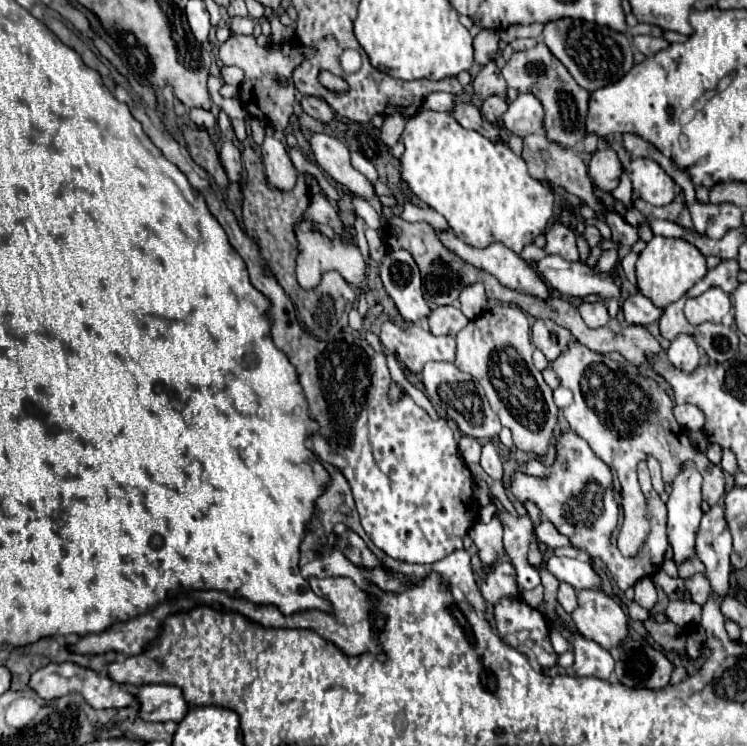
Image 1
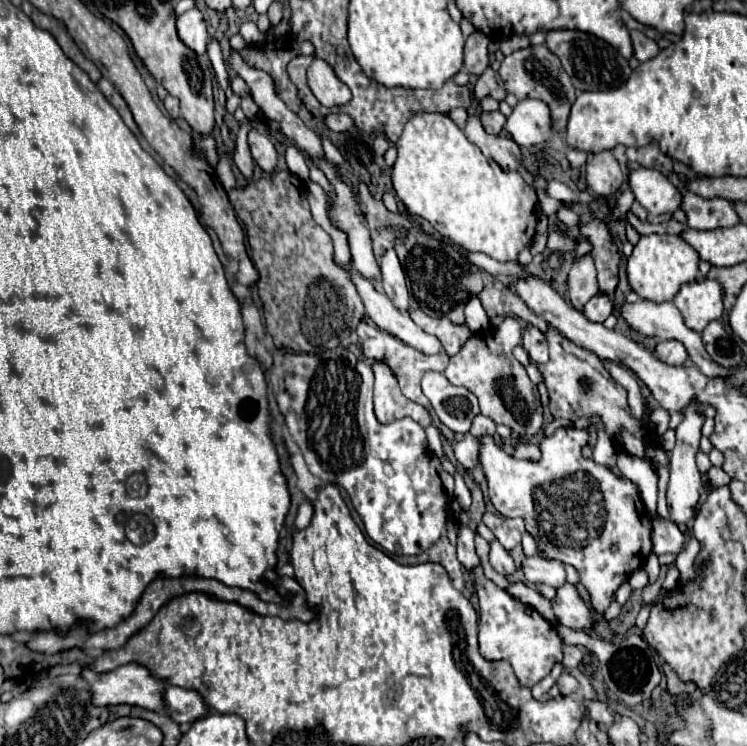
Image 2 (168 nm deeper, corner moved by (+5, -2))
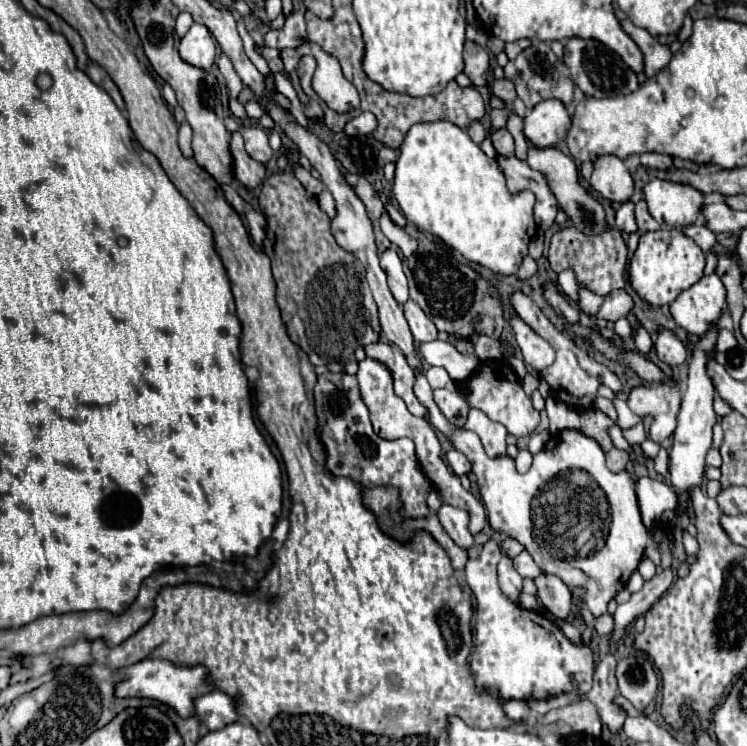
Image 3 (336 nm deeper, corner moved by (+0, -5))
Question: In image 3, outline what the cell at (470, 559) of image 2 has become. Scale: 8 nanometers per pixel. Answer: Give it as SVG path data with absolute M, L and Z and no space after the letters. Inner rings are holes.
M444 503L438 513L438 519L458 547L468 551L476 545L474 535L468 529L468 511L462 511L462 509L456 509L456 507L450 507Z

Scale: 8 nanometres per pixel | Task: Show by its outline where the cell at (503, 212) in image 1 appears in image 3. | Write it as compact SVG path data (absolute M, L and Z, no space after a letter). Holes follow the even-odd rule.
M450 121L416 123L410 127L396 161L392 191L408 221L412 221L422 231L440 237L446 245L460 251L468 261L480 263L494 273L514 275L524 255L528 253L528 243L538 231L532 213L534 193L510 193L496 160L486 157L486 153L466 135L466 131Z

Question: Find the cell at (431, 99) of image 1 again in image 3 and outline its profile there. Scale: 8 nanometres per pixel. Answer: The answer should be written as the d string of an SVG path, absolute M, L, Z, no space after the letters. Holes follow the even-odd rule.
M472 121L466 133L470 135L470 139L472 139L474 143L482 143L482 139L486 137L486 131L484 131L484 127L482 127L480 121Z

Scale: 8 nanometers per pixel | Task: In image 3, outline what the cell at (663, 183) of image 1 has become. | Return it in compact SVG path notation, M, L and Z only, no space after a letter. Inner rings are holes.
M658 177L644 185L644 199L650 215L668 227L686 227L686 223L694 223L704 203L702 193L694 187Z

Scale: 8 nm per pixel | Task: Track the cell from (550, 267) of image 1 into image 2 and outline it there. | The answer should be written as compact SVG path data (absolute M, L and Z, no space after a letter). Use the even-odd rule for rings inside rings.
M639 300L639 302L635 302L635 304L623 304L621 312L623 312L623 318L625 318L625 322L629 324L629 328L635 330L635 332L641 332L641 334L645 334L645 336L655 336L655 338L659 338L659 340L671 340L671 338L673 338L673 340L679 340L679 342L687 348L687 354L689 354L689 358L693 360L693 364L695 364L705 376L709 376L709 378L717 378L717 376L727 378L727 376L731 374L729 370L721 368L721 366L705 352L705 346L703 346L703 342L701 342L701 334L699 334L699 332L693 332L691 328L685 326L681 312L679 312L671 302L655 304L655 302L651 302L651 300Z

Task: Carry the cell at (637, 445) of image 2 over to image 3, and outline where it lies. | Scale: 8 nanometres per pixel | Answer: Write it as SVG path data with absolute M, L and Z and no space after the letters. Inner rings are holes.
M598 397L594 403L596 403L596 409L600 409L602 413L606 413L614 423L618 421L618 415L616 415L616 409L614 409L614 403L612 403L610 399L606 399L606 397Z

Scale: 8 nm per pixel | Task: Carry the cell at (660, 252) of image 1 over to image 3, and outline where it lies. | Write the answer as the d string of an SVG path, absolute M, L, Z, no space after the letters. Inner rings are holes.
M680 229L642 233L638 249L630 259L628 279L632 289L652 305L670 305L682 291L690 289L704 275L704 251Z

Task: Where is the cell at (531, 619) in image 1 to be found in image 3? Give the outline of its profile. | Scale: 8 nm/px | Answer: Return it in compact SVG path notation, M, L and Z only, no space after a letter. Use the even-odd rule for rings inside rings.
M488 541L478 557L468 559L466 563L466 581L476 595L476 641L474 641L474 653L470 659L470 667L474 671L478 689L486 689L494 695L500 695L502 699L546 699L550 695L560 695L564 691L570 691L570 677L574 675L580 685L580 693L588 693L592 687L592 675L594 675L594 657L588 645L576 645L572 643L562 629L550 621L540 611L528 611L516 605L512 599L508 599L496 577L496 565L502 557L498 541Z

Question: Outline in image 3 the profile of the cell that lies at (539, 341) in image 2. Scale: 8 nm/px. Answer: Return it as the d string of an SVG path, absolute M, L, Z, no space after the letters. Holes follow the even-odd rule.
M512 317L510 325L514 329L516 335L516 343L524 355L526 365L534 367L536 371L546 369L552 361L554 361L554 349L550 347L550 343L546 343L546 339L542 339L540 335L536 335L520 317Z

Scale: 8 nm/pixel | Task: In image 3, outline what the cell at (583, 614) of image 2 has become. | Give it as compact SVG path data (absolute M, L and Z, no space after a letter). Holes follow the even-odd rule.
M542 575L534 579L542 605L558 619L568 619L572 613L572 591L556 575Z

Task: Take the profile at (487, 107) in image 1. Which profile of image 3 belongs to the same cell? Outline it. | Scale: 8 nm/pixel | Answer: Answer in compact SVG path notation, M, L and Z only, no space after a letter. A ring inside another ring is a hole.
M496 129L496 131L492 131L490 139L492 139L494 149L500 155L512 155L514 153L514 139L512 139L508 129Z

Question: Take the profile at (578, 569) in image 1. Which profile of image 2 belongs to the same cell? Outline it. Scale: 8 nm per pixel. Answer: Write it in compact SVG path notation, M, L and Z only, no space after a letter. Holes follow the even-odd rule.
M527 556L521 562L521 570L523 570L529 584L543 582L553 588L559 588L561 584L565 584L563 564L557 560L549 560L545 556Z

